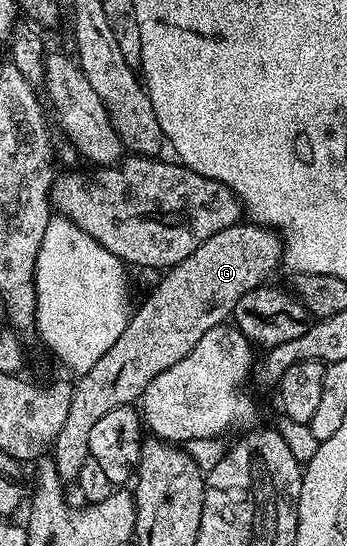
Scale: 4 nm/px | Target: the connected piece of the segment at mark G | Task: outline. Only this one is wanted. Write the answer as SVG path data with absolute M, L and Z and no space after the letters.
M238 223L211 235L183 263L173 266L164 274L165 277L153 289L153 294L142 303L141 306L132 310L129 322L123 327L123 335L111 343L108 351L102 355L91 367L91 371L80 374L76 378L71 397L71 409L67 411L67 420L63 427L59 427L59 435L51 446L51 456L57 476L62 482L76 482L79 470L83 463L90 460L89 436L91 427L107 415L107 411L115 411L115 407L133 405L140 402L145 396L145 389L167 367L175 367L175 363L186 360L198 348L197 345L216 325L228 322L233 316L235 303L247 295L247 291L256 289L258 285L266 280L265 277L273 268L283 261L283 238L280 233L265 228L264 224L254 225L252 223Z

